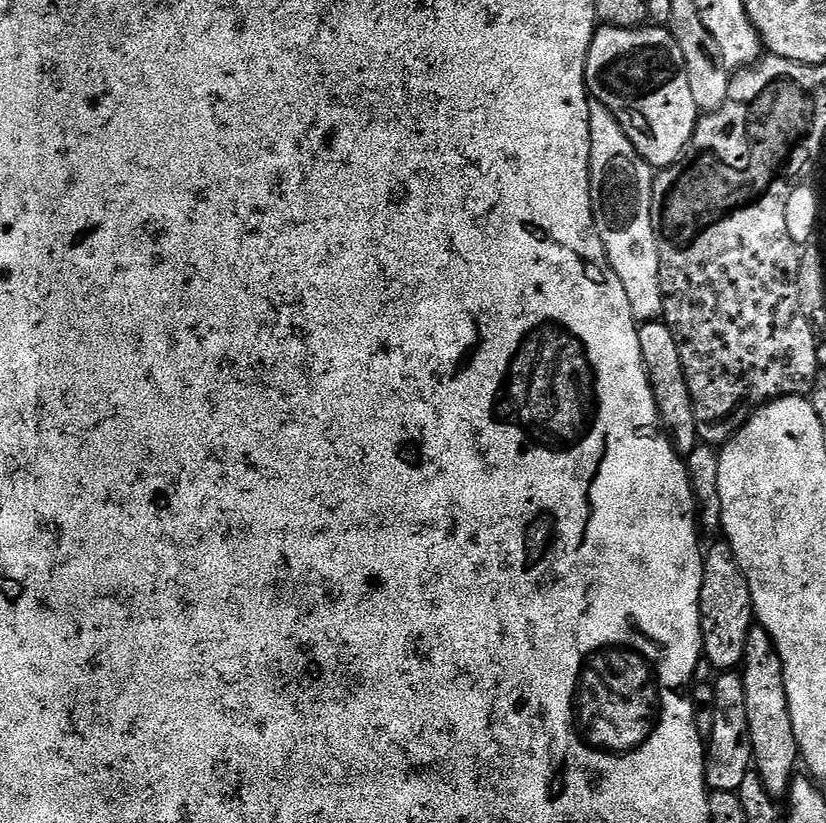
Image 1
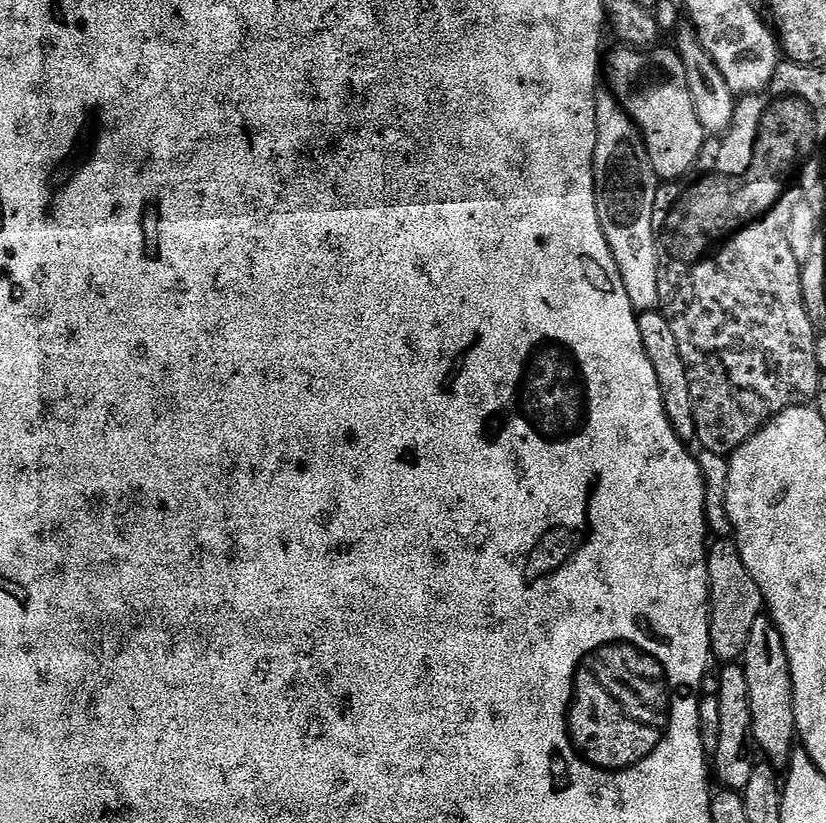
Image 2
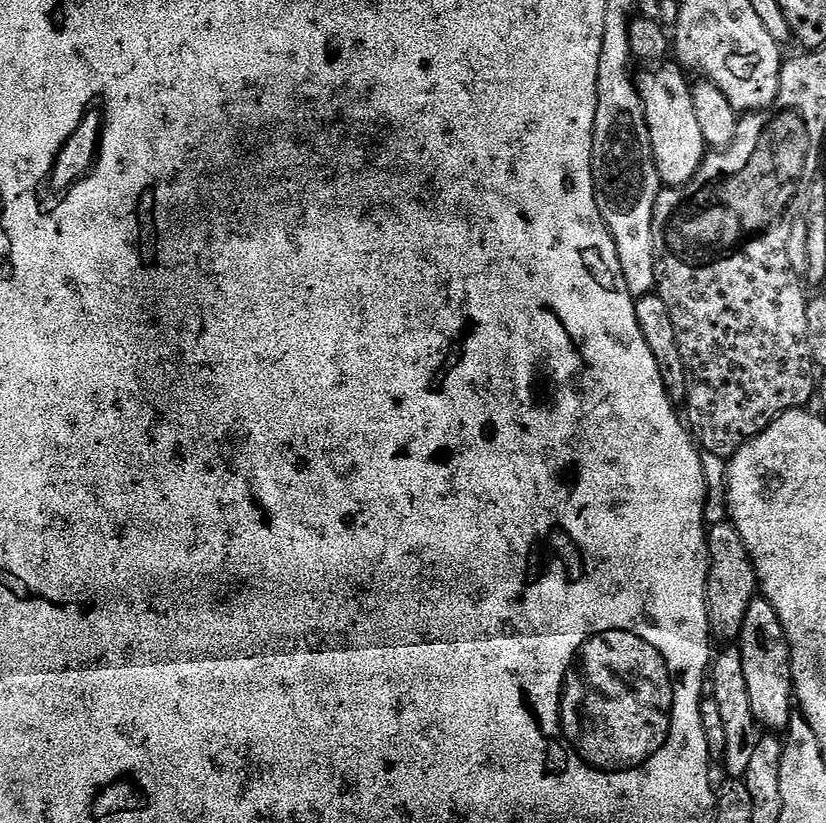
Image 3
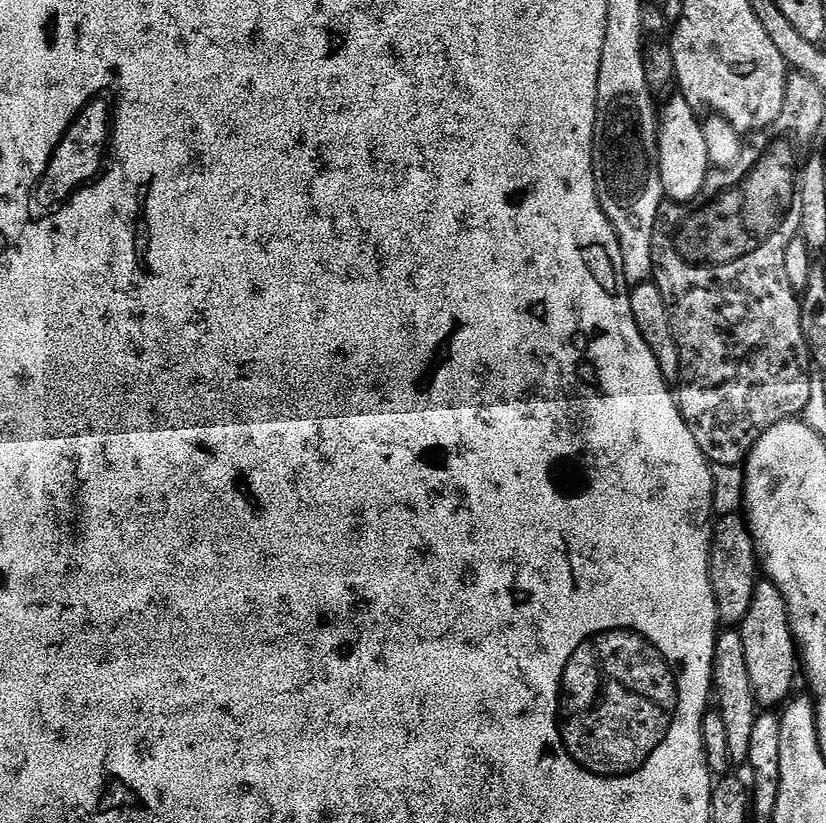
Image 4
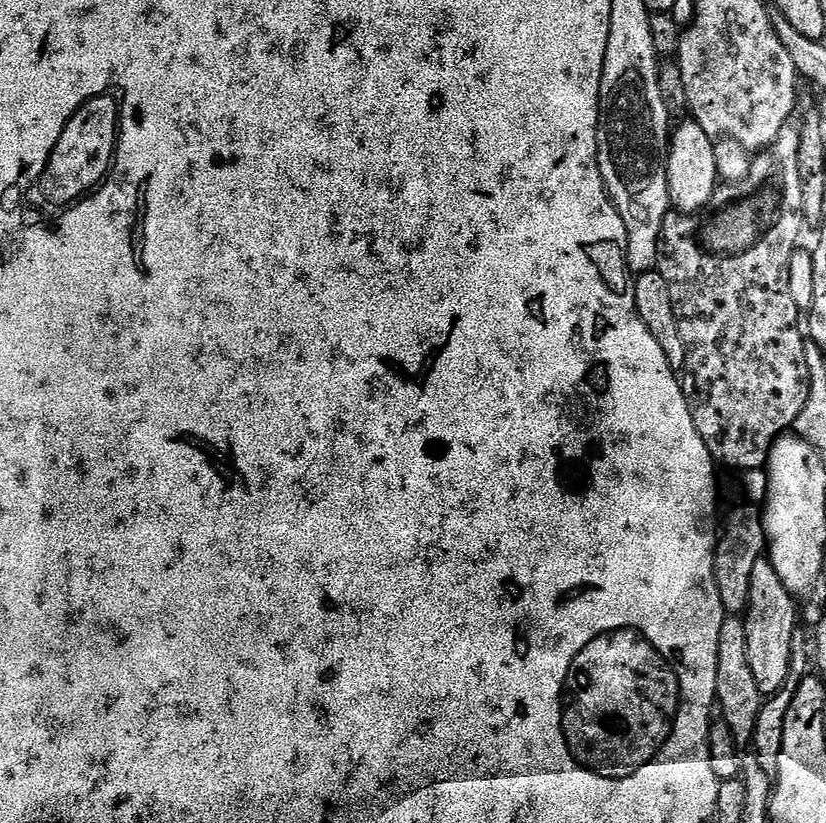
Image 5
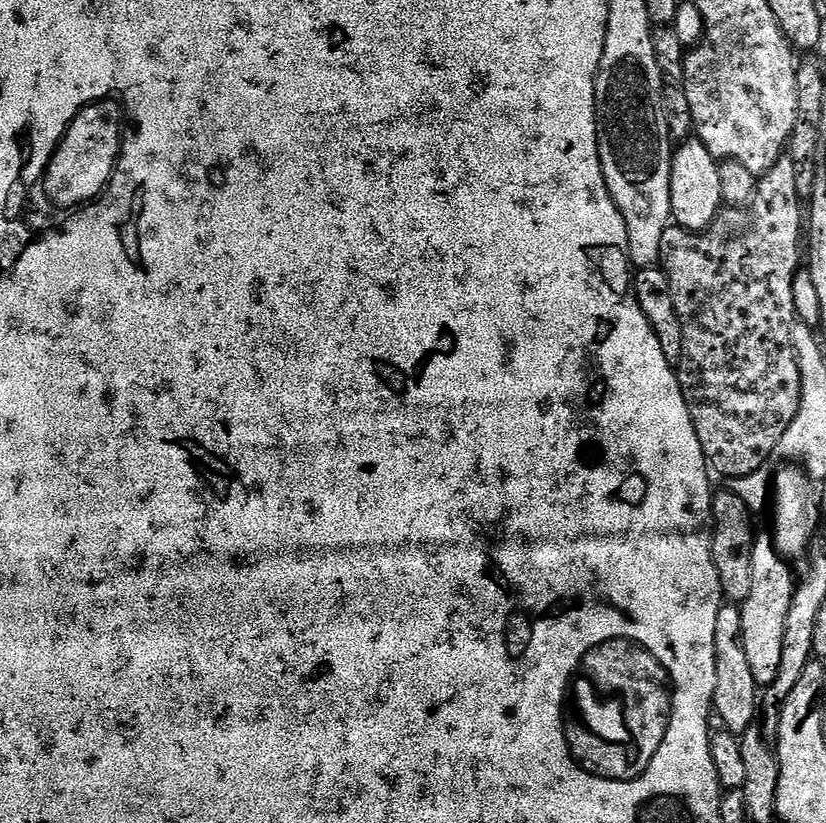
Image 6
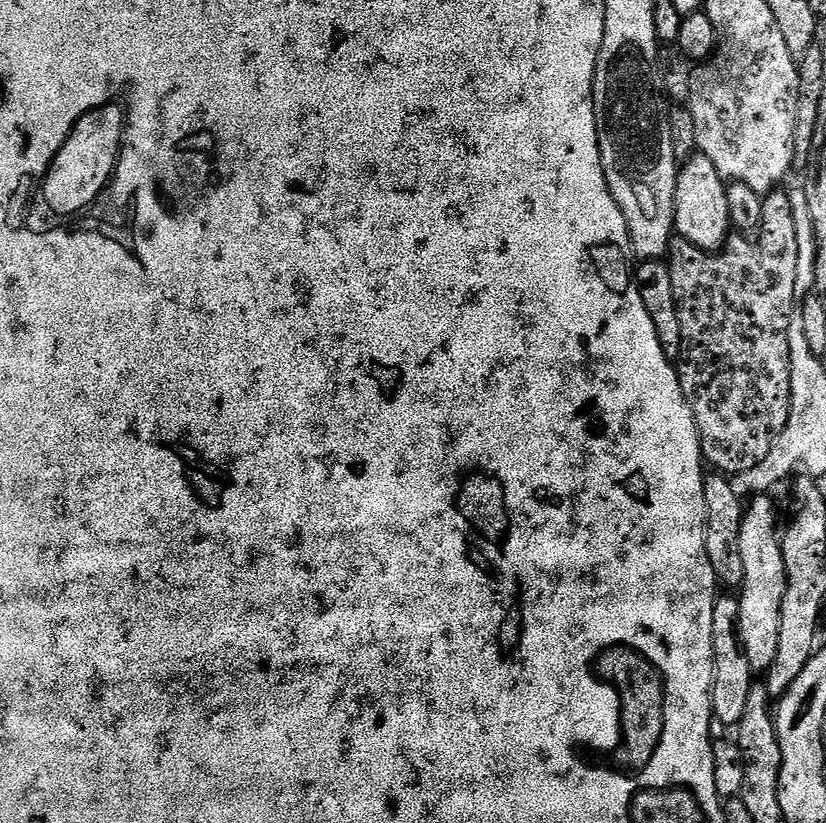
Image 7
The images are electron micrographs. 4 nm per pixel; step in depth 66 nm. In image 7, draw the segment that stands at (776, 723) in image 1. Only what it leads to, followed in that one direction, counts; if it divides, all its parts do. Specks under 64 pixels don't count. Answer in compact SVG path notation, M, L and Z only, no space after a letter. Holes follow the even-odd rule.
M761 494L747 501L740 535L744 582L738 592L740 617L736 630L740 637L740 648L756 674L767 673L778 654L778 622L782 619L782 598L786 598L788 585L772 498L771 495Z

